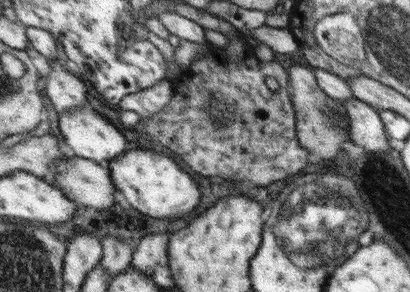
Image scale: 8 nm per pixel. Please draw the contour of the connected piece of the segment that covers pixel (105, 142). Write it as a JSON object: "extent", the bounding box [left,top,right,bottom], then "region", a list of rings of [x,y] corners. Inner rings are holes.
{"extent":[58,105,128,162],"region":[[[89,105],[58,116],[65,142],[74,150],[76,157],[111,162],[128,150],[126,137],[108,118]]]}

